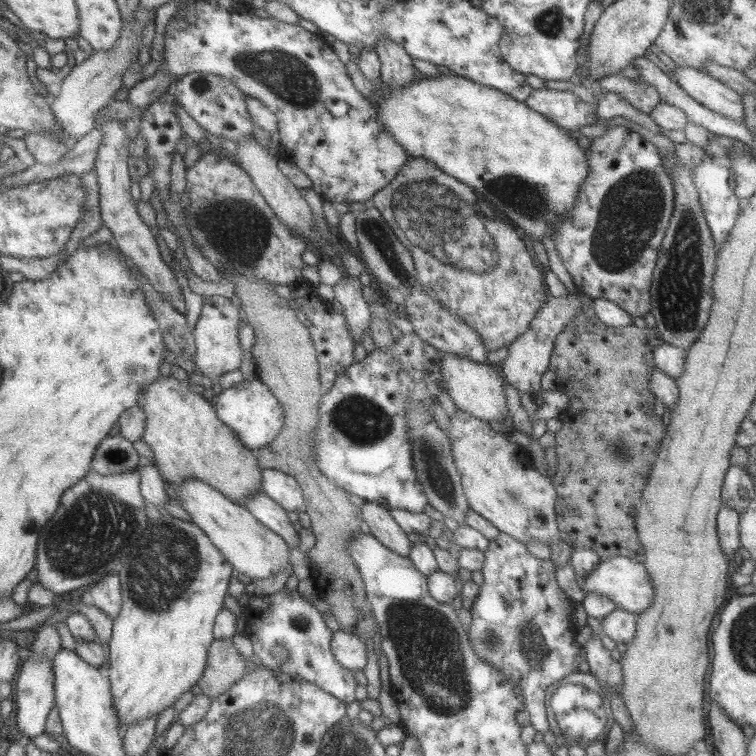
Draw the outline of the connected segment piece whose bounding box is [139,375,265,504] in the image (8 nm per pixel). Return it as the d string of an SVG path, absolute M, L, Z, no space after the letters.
M161 375L157 382L145 387L145 395L139 404L147 412L147 429L142 441L152 449L157 465L167 481L181 487L187 479L201 479L239 504L245 504L249 495L264 490L265 470L261 468L259 454L245 446L239 433L221 420L214 401L207 400L201 393L192 392L186 383L171 375Z

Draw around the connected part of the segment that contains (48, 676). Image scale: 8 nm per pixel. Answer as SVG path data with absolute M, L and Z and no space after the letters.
M32 638L30 639L28 651L30 656L24 662L18 677L17 688L17 725L30 740L35 736L41 736L46 732L47 720L51 710L56 706L56 673L54 662L50 660L36 660L34 658Z

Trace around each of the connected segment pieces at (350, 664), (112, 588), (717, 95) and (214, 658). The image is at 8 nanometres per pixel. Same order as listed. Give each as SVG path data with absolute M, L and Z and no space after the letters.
M336 631L332 641L332 648L337 660L344 668L362 671L369 662L367 644L356 634Z
M117 574L105 576L82 595L81 602L97 606L109 613L113 619L116 619L124 607L121 578Z
M677 67L673 73L679 86L695 102L733 121L744 121L742 96L732 88L695 68Z
M231 639L216 640L210 649L208 668L198 684L212 699L228 692L248 675L247 662Z

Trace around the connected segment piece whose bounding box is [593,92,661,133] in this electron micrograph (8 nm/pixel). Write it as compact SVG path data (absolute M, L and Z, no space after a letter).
M603 92L603 96L595 94L593 98L596 99L597 103L595 112L597 119L608 119L621 116L651 132L657 133L658 130L661 130L661 127L657 126L655 121L653 121L648 114L639 112L639 110L631 106L618 94L615 94L615 92Z

